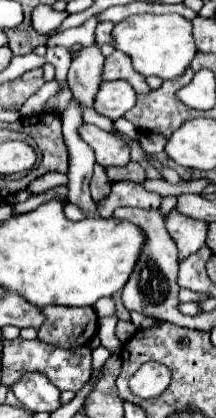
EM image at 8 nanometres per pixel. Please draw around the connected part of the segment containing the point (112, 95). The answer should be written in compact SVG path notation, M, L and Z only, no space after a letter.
M111 80L103 82L99 88L99 94L95 98L95 110L101 116L107 116L111 120L121 118L127 110L133 108L137 96L131 84L125 84L125 80Z

